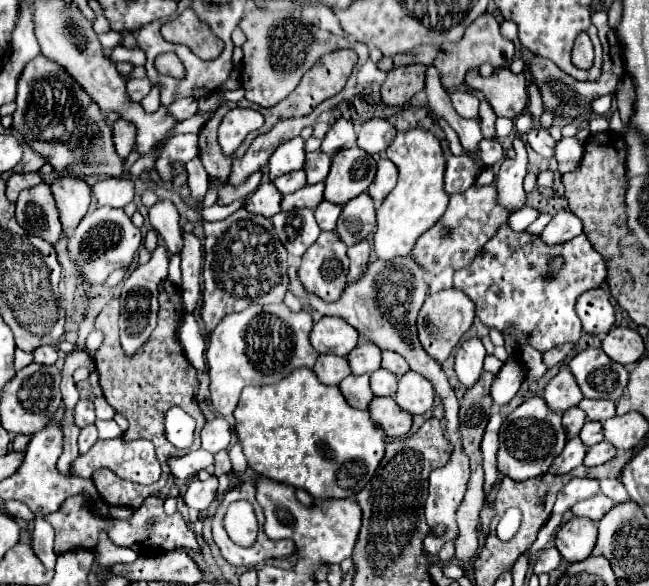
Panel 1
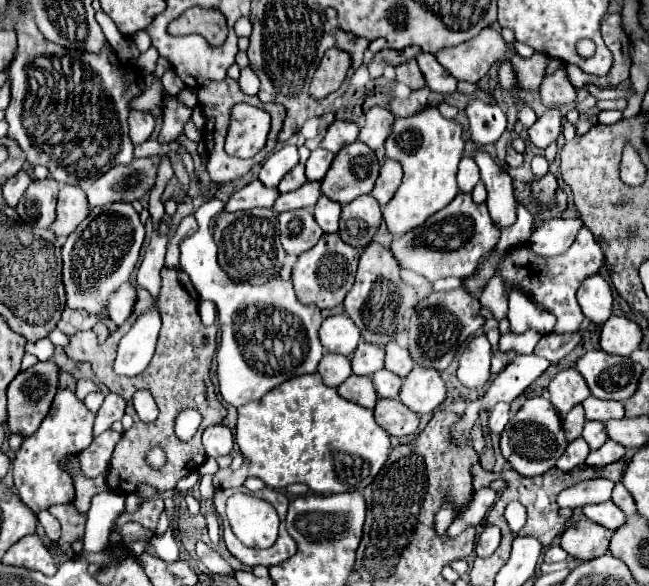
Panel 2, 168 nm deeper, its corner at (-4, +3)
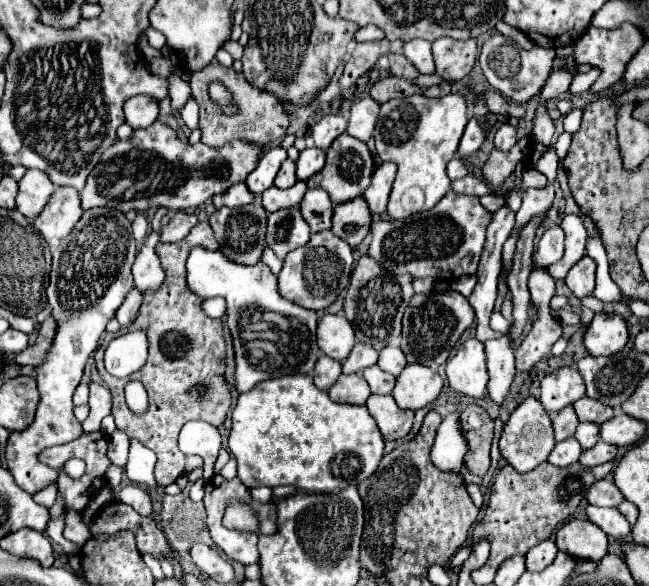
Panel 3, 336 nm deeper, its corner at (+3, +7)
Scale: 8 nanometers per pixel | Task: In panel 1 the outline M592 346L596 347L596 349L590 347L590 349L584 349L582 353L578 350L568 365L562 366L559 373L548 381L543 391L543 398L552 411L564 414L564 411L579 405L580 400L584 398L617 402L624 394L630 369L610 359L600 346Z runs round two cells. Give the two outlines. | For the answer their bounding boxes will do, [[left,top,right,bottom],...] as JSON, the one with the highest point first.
[[567,346,630,402],[543,366,584,414]]

